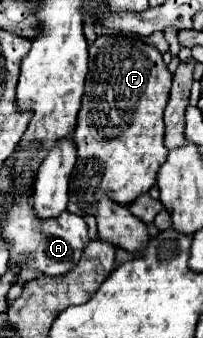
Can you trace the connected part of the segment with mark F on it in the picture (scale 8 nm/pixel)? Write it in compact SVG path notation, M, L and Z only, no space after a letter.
M102 35L94 41L90 47L90 71L86 77L82 109L74 131L78 159L70 179L70 213L80 217L96 215L96 205L102 197L110 197L118 205L130 205L138 195L144 195L154 187L158 167L162 167L168 155L168 149L164 147L162 115L168 105L170 85L172 73L166 69L162 55L154 47L140 43L122 47L122 37L112 39L110 35Z

